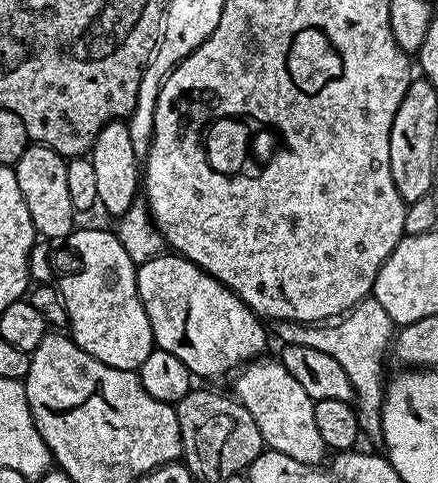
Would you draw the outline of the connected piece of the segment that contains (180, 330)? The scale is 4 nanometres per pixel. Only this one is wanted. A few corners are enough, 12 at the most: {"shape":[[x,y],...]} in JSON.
{"shape":[[175,252],[139,265],[155,348],[193,378],[231,374],[265,322]]}

